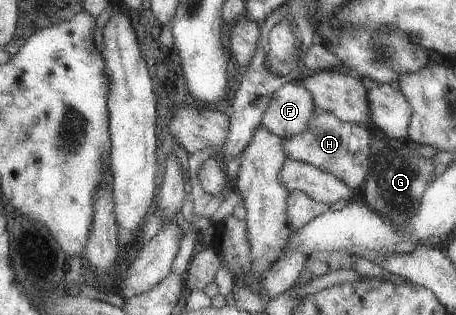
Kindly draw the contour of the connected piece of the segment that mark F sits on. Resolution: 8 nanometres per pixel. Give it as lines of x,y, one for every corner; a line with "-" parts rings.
291,81
273,93
261,126
281,139
300,135
309,128
315,108
311,93

